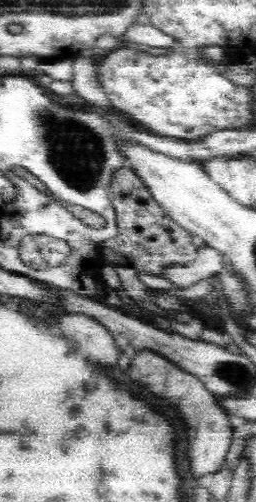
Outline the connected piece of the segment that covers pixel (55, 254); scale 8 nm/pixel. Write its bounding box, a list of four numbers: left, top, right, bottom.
[18,234,69,271]

